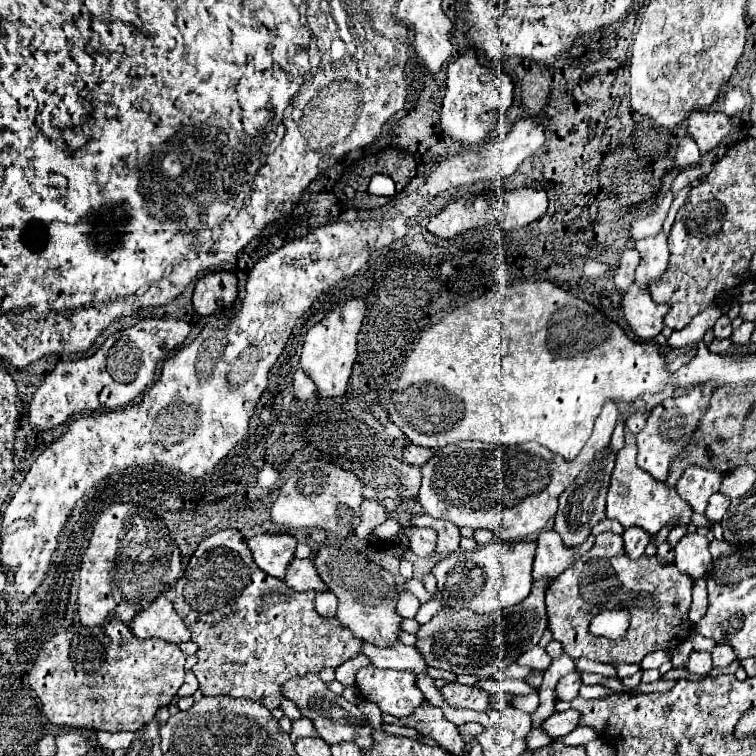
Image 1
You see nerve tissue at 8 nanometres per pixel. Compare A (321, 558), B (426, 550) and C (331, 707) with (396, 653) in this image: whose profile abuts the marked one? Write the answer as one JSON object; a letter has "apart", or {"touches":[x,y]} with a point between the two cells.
{"A":{"touches":[381,646]},"B":"apart","C":"apart"}

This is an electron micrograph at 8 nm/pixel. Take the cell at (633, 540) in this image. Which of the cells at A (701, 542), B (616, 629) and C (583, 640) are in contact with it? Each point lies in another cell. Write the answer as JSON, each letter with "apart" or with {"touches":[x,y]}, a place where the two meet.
{"A":"apart","B":"apart","C":{"touches":[625,552]}}

